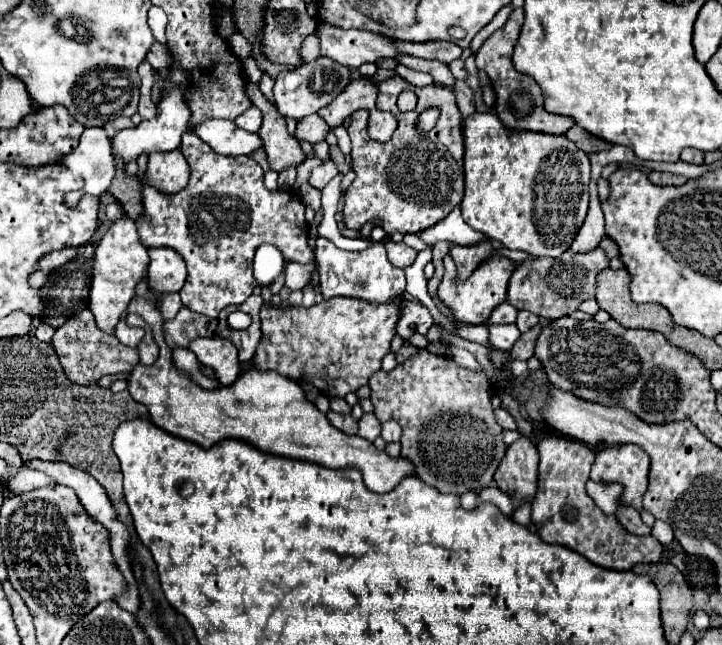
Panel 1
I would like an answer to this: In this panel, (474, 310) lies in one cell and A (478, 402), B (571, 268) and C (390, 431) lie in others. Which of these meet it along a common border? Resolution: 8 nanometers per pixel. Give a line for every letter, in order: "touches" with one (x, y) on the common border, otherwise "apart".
A: apart
B: touches (508, 282)
C: apart

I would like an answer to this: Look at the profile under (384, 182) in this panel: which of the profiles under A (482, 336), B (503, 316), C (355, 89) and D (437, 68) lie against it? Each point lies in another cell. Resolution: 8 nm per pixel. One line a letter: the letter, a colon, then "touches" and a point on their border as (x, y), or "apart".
A: apart
B: apart
C: touches (378, 95)
D: touches (442, 85)

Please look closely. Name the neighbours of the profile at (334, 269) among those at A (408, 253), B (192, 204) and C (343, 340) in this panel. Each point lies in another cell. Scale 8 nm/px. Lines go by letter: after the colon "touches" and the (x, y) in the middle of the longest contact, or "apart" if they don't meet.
A: touches (389, 257)
B: touches (313, 252)
C: touches (362, 298)

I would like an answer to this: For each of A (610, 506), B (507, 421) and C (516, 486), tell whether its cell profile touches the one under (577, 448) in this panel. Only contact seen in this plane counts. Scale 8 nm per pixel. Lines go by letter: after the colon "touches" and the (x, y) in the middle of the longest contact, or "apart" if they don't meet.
A: touches (594, 502)
B: apart
C: touches (537, 468)

